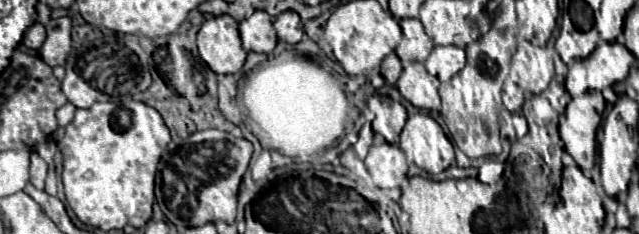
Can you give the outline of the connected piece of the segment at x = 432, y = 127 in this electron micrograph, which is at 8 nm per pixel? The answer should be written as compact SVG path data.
M415 113L407 119L401 131L399 147L407 161L415 163L419 169L431 175L445 171L455 159L453 145L445 131L425 113Z

